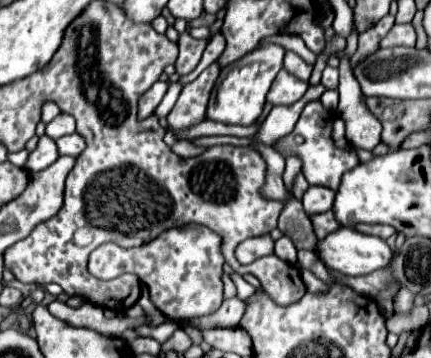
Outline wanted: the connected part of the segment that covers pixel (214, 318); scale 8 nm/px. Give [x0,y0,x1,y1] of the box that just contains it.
[184,297,246,329]

